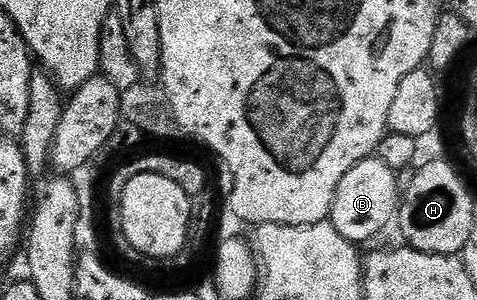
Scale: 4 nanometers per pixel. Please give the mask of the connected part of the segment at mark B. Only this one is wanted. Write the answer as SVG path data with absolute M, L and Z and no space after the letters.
M375 157L363 159L361 163L354 165L354 169L350 169L350 173L346 173L346 177L342 177L342 181L338 185L338 193L334 193L330 221L334 225L334 229L338 233L342 233L342 237L346 237L346 241L363 245L367 239L374 238L391 219L393 222L397 218L401 198L402 188L398 185L396 172L390 169L390 165L382 165L382 161Z

